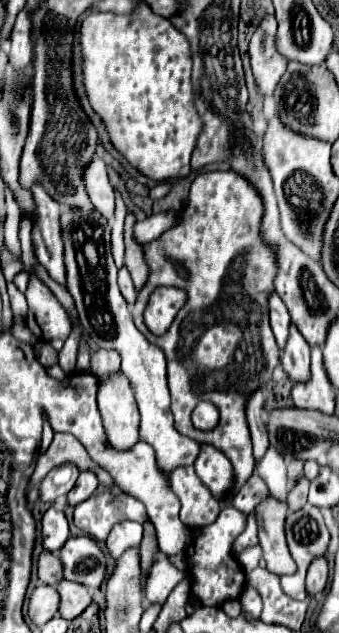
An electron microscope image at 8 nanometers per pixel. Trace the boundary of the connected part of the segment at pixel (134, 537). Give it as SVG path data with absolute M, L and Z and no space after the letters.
M123 521L113 526L105 546L113 558L119 558L129 546L139 546L143 538L143 526L135 521Z

